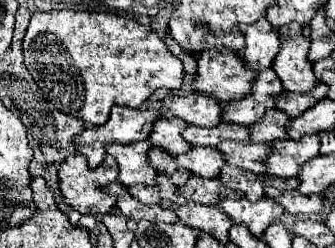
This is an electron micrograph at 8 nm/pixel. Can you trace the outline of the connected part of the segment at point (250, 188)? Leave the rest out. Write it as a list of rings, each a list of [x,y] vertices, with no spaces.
[[[226,165],[226,169],[222,169],[222,177],[220,181],[234,191],[240,191],[246,195],[248,201],[260,201],[264,199],[264,187],[266,185],[274,185],[278,189],[298,189],[298,177],[264,177],[264,175],[256,175],[256,173],[248,173],[240,167],[234,165]]]

